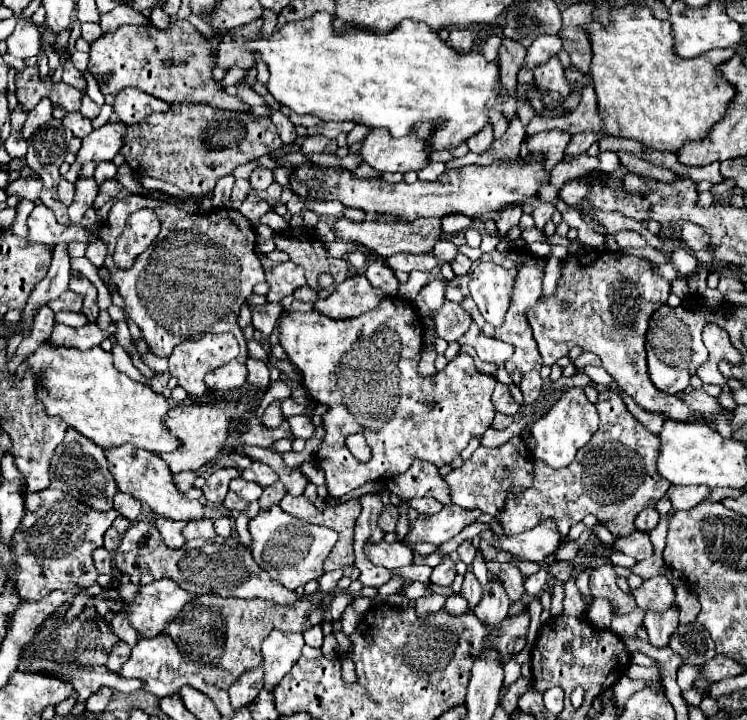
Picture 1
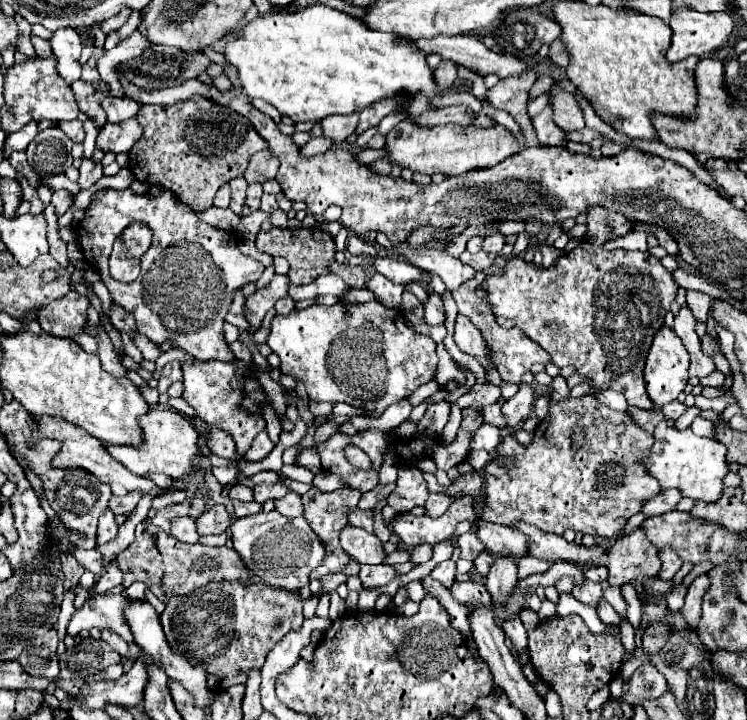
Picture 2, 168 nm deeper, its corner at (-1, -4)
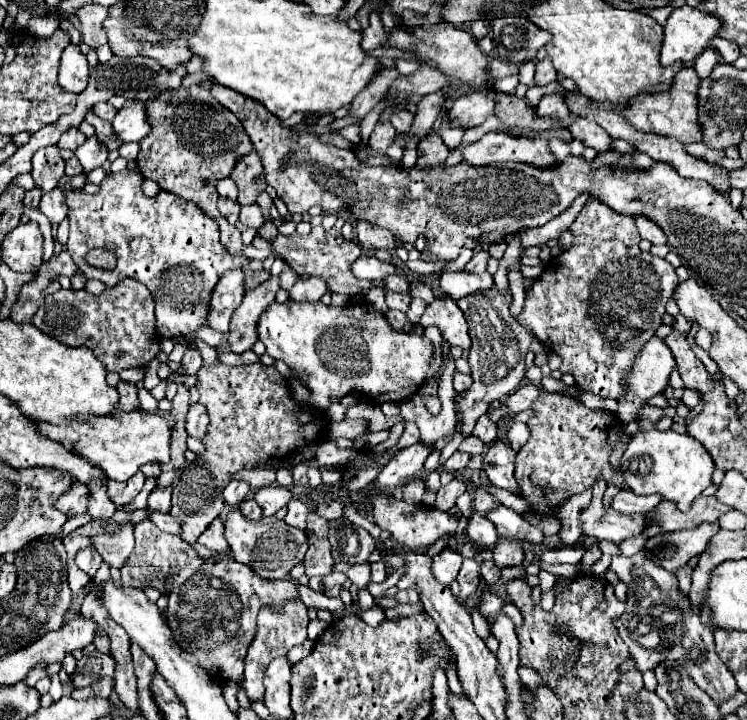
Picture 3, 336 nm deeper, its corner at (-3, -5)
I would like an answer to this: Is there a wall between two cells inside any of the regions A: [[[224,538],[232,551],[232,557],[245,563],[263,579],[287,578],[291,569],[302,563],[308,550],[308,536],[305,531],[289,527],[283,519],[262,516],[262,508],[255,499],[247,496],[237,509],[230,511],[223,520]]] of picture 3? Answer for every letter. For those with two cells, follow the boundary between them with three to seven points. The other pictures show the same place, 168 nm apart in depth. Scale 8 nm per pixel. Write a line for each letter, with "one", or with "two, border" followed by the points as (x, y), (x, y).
A: two, border (237, 509), (247, 518), (256, 519), (263, 516)

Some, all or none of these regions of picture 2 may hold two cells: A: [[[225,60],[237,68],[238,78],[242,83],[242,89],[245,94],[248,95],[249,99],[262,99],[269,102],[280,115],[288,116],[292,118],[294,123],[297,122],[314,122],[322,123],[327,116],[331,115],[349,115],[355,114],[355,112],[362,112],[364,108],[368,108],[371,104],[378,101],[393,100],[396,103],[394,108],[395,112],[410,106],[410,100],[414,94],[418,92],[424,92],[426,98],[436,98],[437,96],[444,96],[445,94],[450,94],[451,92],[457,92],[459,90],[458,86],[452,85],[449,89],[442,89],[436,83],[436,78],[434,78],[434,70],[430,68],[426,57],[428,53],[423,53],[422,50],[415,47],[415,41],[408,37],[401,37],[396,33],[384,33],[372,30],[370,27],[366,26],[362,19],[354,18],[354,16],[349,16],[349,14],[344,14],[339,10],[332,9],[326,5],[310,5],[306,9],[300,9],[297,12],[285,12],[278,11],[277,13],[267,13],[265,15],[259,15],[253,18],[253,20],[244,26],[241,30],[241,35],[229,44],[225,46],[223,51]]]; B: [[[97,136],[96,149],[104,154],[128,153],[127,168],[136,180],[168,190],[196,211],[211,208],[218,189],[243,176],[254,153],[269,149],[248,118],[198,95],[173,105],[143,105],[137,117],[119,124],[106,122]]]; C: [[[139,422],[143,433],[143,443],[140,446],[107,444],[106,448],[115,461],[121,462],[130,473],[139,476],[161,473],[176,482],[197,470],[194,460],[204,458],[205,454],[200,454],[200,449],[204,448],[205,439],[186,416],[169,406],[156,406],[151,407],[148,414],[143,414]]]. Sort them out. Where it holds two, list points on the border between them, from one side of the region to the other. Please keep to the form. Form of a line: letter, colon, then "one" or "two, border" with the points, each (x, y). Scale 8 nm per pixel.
A: one
B: two, border (136, 117), (135, 119), (142, 129), (142, 133), (126, 152)
C: one

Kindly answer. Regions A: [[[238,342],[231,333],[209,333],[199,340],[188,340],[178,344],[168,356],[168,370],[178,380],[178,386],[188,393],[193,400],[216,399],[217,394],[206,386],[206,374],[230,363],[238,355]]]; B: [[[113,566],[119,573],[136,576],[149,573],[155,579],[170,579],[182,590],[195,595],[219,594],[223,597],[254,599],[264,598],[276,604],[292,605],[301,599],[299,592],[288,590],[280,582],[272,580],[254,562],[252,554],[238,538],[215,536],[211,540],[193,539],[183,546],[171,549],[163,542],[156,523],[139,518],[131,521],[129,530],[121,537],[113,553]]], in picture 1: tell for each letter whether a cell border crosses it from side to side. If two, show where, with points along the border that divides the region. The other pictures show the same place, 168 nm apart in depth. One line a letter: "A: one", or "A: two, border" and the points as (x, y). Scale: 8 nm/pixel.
A: one
B: one

